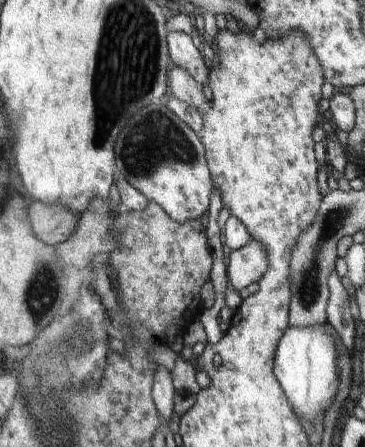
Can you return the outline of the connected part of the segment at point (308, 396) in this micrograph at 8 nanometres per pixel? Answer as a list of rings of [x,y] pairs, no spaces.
[[[315,324],[284,331],[275,352],[273,373],[278,379],[294,412],[304,420],[318,420],[326,410],[334,406],[338,394],[338,348],[336,338],[325,325]]]

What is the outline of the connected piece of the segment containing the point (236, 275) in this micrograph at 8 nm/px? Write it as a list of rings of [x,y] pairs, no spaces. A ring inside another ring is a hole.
[[[251,238],[246,246],[231,252],[226,266],[228,285],[238,292],[268,272],[268,254],[258,240]]]

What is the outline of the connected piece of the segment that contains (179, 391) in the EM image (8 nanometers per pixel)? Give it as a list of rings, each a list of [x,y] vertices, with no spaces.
[[[178,353],[171,377],[174,385],[174,408],[180,417],[194,406],[198,398],[201,388],[196,382],[196,373],[192,361],[186,360]]]

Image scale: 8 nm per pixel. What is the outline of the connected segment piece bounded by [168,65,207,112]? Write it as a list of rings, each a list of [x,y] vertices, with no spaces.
[[[171,65],[168,71],[168,91],[182,102],[197,108],[200,112],[206,107],[204,87],[190,78],[188,70],[184,72],[182,68]]]

